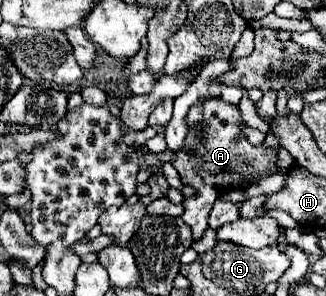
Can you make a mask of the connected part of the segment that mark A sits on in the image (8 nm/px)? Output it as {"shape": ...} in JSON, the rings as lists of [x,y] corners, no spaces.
{"shape":[[[221,97],[213,99],[213,101],[215,101],[213,103],[215,111],[205,111],[203,121],[195,123],[185,137],[183,145],[189,147],[189,153],[179,149],[179,151],[175,151],[175,157],[171,161],[173,167],[179,171],[183,185],[195,189],[195,195],[183,201],[185,213],[181,215],[187,221],[187,225],[191,227],[195,241],[207,229],[207,219],[209,219],[209,211],[215,203],[215,193],[229,189],[229,187],[253,185],[269,175],[283,173],[281,167],[277,165],[279,149],[271,149],[265,143],[261,143],[261,145],[249,143],[247,135],[241,129],[241,125],[245,121],[243,121],[239,107],[225,103]]]}

